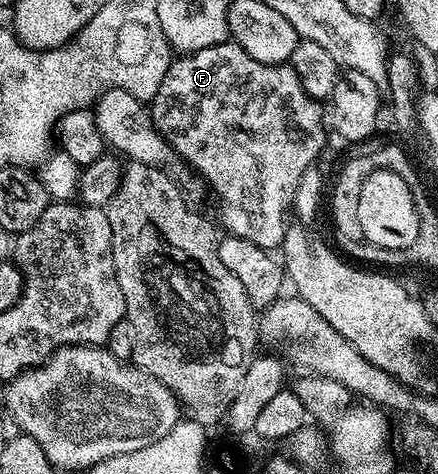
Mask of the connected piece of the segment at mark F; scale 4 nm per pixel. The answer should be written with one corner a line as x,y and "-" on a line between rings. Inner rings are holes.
228,39
222,41
220,45
205,47
196,53
185,53
176,56
171,62
169,71
165,71
165,79
161,79
161,87
157,87
157,95
149,103
151,118
155,124
155,129
162,137
174,147
176,153
184,162
192,161
197,168
203,172
203,177
215,188
215,193
219,196
219,201
223,206
219,209
218,224
227,228
226,232
233,237
249,239
249,243
257,243
257,247
268,251
275,251
283,244
283,236
287,234
289,224
289,202
294,198
295,188
305,175
305,171
316,164
319,152
323,149
323,144
329,137
329,129
325,124
325,109
318,100
310,97
302,86
302,80
298,77
297,71
290,63
281,65
270,65
269,63
257,63
253,55
249,55
243,48
236,45
234,41

